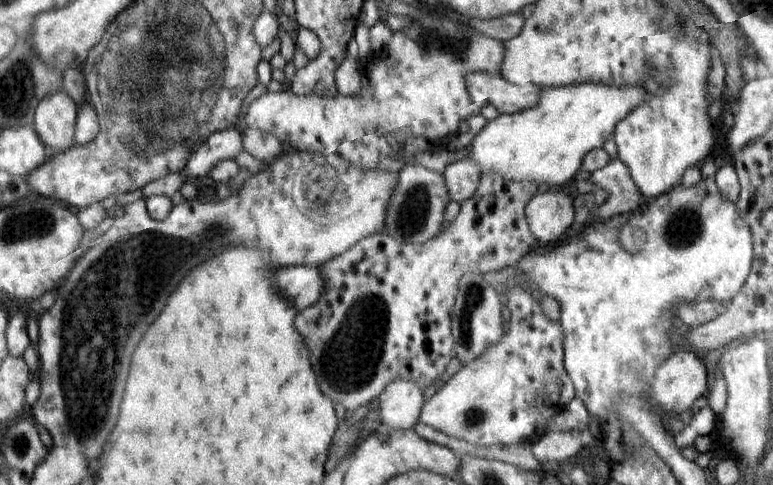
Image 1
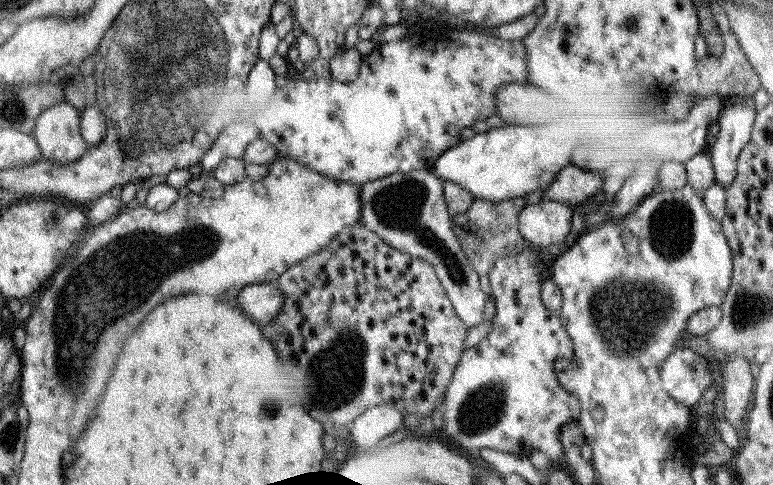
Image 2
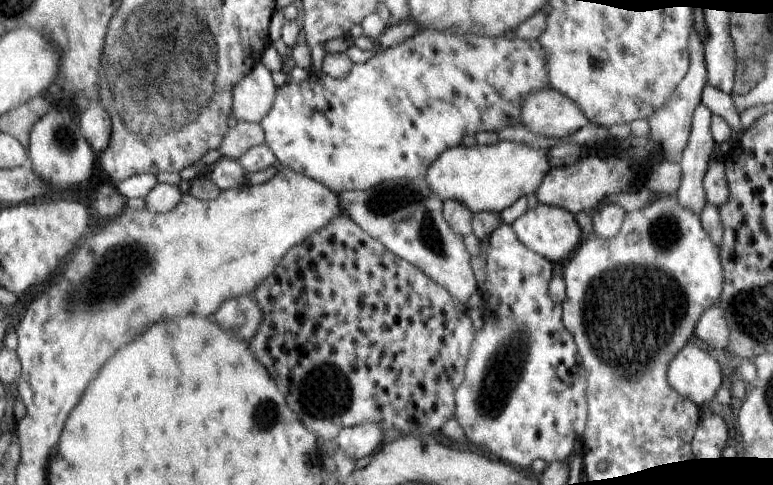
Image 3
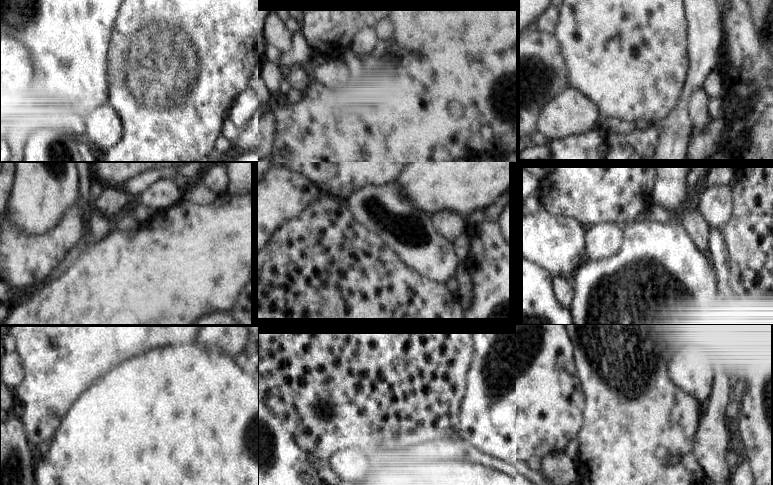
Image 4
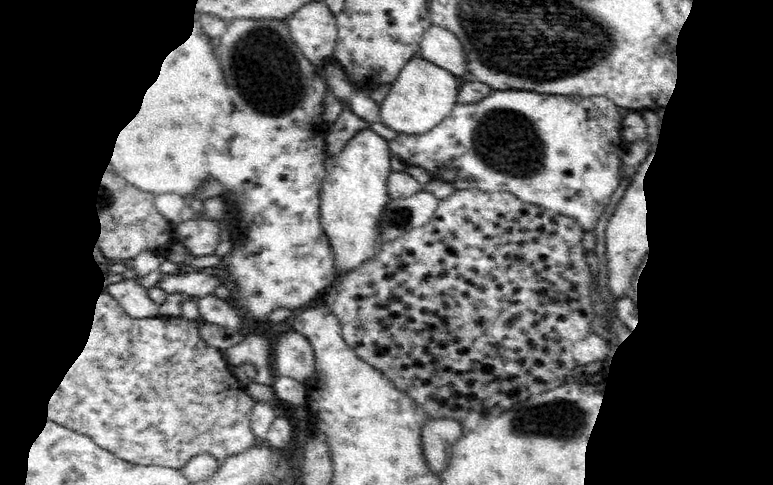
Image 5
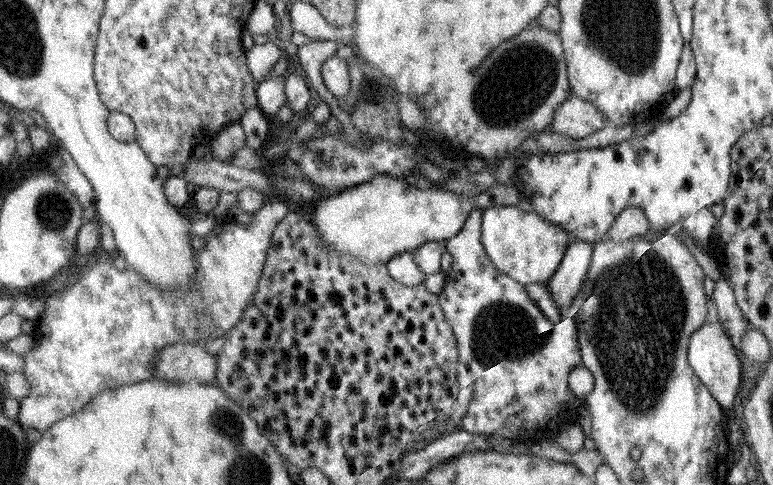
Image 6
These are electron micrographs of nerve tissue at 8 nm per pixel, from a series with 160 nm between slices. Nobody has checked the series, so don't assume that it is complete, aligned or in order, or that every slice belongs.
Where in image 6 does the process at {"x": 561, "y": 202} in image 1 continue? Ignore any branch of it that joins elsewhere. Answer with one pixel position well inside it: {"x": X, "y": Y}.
{"x": 530, "y": 250}

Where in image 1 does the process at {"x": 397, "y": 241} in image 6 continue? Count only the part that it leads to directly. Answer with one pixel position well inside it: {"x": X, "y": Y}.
{"x": 548, "y": 145}

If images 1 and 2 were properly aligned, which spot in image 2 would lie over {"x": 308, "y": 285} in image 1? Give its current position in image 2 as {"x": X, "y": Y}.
{"x": 301, "y": 287}

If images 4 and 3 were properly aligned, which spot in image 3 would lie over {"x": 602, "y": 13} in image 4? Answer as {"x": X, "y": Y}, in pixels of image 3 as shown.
{"x": 598, "y": 16}

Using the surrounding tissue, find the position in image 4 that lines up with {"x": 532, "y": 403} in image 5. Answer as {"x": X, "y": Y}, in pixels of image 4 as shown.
{"x": 271, "y": 435}

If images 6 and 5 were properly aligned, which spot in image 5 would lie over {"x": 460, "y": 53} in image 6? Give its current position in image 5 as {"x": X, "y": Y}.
{"x": 219, "y": 113}

